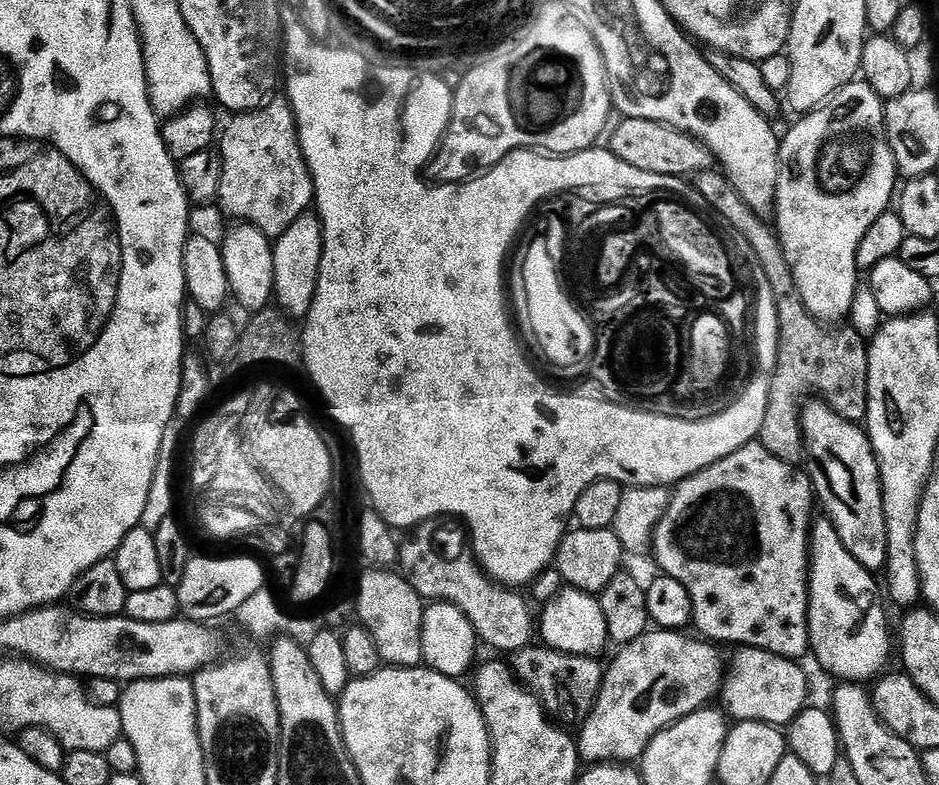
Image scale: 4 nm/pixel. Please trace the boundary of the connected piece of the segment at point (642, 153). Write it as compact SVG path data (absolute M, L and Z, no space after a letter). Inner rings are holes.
M624 118L619 122L621 124L617 126L616 133L612 136L610 151L618 158L622 158L622 162L638 166L638 170L663 176L695 178L713 167L714 157L707 146L687 132L646 118Z

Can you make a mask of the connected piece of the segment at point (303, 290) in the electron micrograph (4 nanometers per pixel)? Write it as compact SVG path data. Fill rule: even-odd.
M315 214L299 216L281 236L275 237L272 245L274 304L285 317L291 318L293 321L303 321L312 308L320 277L323 249L324 235L322 234L320 217Z

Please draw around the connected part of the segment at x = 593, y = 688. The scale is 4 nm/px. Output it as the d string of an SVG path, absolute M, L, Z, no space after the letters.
M529 646L511 657L510 667L517 680L535 696L557 725L576 730L590 718L604 682L605 665L595 656L562 654L547 646Z

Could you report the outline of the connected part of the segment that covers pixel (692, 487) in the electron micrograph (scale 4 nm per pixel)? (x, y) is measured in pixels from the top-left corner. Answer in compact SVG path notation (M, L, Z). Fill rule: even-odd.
M753 442L734 450L726 458L714 462L708 468L703 468L693 476L681 480L679 484L671 489L672 501L668 504L666 514L662 522L658 522L656 533L652 536L651 555L656 555L656 564L659 571L665 576L674 578L686 586L692 603L692 624L695 631L703 639L715 642L717 645L736 644L740 648L757 648L766 650L775 656L781 656L787 660L799 661L800 656L808 656L810 652L810 641L808 639L808 537L810 527L814 520L812 516L812 504L814 508L814 489L812 477L807 471L801 470L794 464L782 462L782 458L774 458L770 450L759 442ZM720 524L725 524L724 532Z

